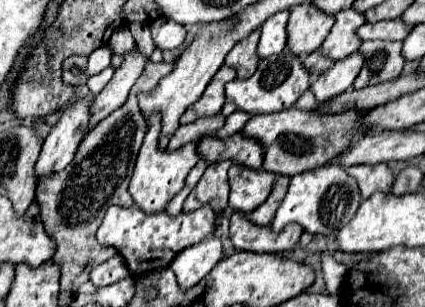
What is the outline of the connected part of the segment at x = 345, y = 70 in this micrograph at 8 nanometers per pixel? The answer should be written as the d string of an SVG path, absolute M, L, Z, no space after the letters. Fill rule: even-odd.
M359 53L349 55L347 59L335 63L329 71L317 77L317 81L311 83L311 91L317 99L317 103L325 103L343 91L347 91L353 85L353 79L359 75L359 69L363 65L363 57Z

